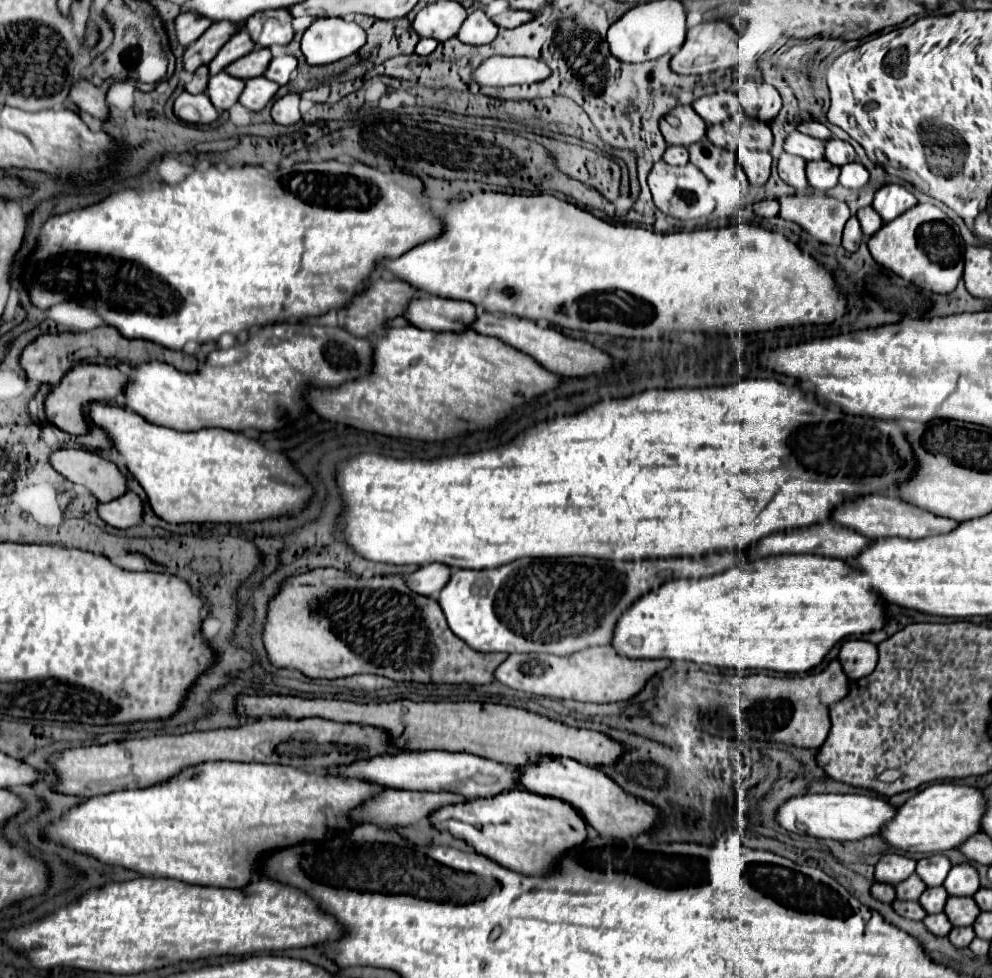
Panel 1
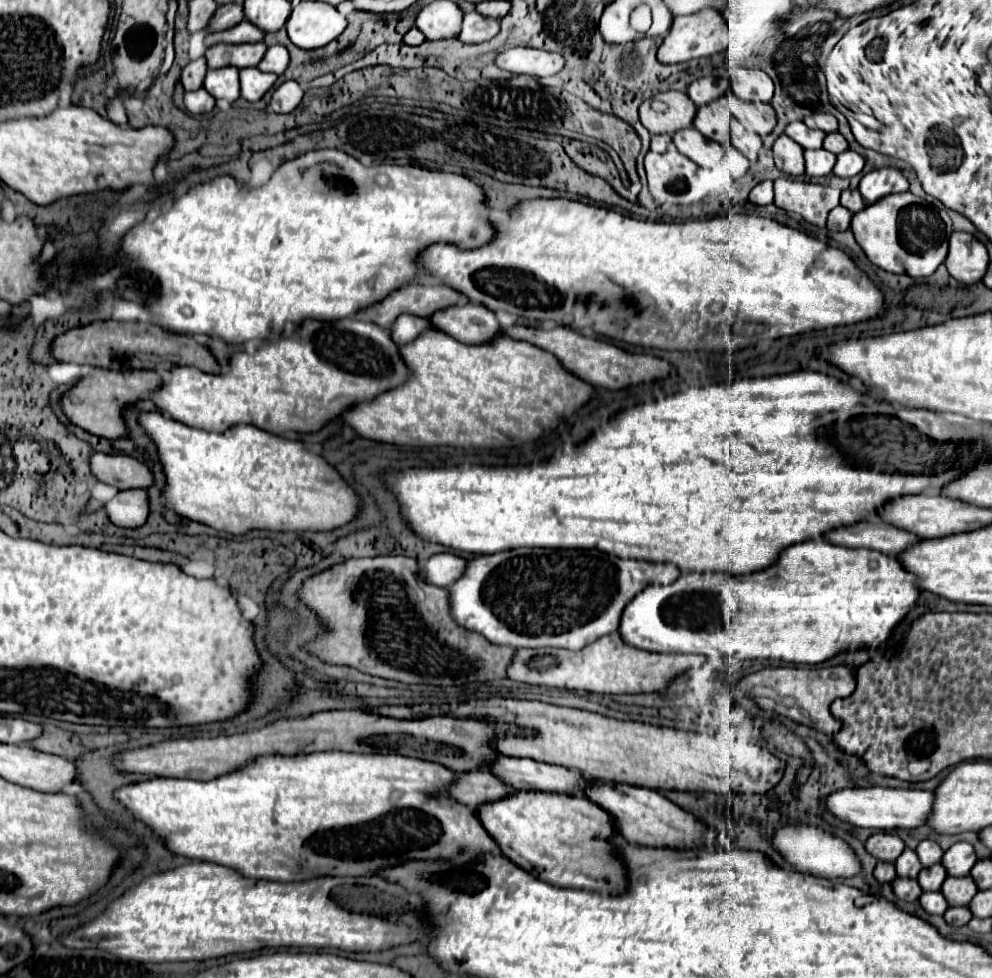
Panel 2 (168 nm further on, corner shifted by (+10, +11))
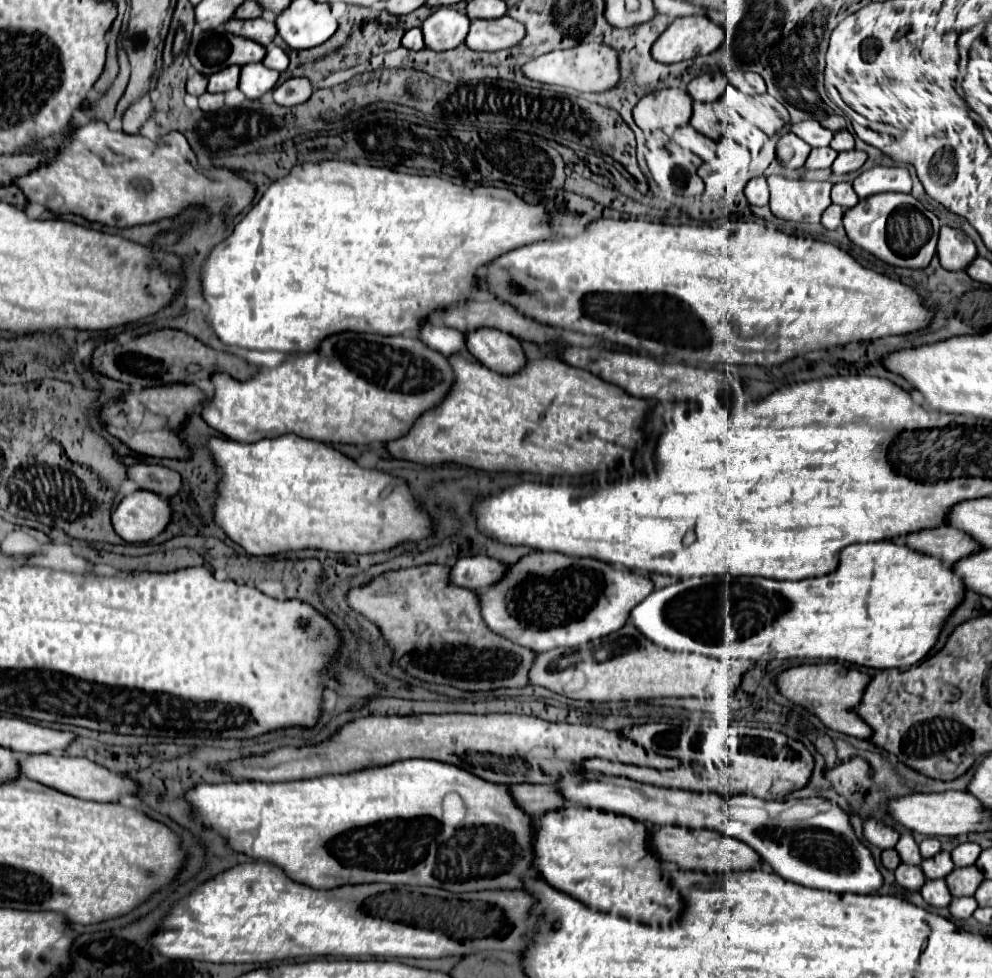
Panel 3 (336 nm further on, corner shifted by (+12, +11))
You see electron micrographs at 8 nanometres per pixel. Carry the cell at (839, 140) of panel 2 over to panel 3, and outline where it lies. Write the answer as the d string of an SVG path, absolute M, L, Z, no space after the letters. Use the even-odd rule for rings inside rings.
M847 129L837 131L835 137L833 137L833 141L831 141L831 147L835 151L849 151L849 149L853 149L853 135Z

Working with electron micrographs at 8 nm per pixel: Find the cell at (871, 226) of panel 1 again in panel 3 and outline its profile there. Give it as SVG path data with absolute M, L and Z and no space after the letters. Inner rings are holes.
M835 183L833 189L831 189L831 201L837 203L837 205L841 205L843 209L849 209L849 207L853 207L853 205L859 203L859 197L853 191L851 183Z

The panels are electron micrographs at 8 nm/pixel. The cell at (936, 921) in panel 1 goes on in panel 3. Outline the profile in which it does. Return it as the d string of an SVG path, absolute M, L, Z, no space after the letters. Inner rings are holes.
M933 879L933 881L927 881L923 887L921 887L921 895L923 899L933 905L933 907L947 907L951 903L951 893L947 889L947 883L945 879Z

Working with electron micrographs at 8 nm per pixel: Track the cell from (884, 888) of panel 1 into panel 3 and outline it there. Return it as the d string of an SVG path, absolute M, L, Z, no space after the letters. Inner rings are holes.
M885 849L885 851L881 853L881 861L883 861L883 865L885 865L887 869L891 869L891 871L901 863L899 853L897 853L895 849Z

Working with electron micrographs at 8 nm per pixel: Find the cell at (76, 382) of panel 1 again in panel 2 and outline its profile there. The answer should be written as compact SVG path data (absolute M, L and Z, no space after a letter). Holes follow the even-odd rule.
M91 367L77 383L61 397L61 411L65 417L99 437L117 439L125 435L125 425L121 421L121 407L127 403L133 403L139 399L141 391L151 391L155 385L159 385L159 375L149 369L131 369L131 371L111 371L111 369L99 369Z

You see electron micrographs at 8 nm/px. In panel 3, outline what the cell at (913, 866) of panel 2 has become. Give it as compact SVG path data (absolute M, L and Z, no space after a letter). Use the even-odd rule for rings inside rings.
M903 833L901 839L897 841L895 849L899 851L901 861L909 861L909 863L915 863L915 865L919 865L923 861L921 855L919 855L919 845L915 843L915 839L913 839L911 833Z

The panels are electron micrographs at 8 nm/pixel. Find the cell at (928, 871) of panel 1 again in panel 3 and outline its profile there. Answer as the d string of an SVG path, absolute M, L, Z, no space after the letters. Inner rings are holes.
M925 839L925 841L921 841L921 857L923 859L929 859L929 857L933 857L939 851L941 851L941 843L937 839Z

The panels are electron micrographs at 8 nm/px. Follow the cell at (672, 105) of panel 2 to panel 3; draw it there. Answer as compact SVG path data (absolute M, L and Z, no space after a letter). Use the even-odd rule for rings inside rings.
M659 89L645 95L633 109L633 119L643 131L661 129L667 135L685 123L691 117L693 99L687 91L681 89Z

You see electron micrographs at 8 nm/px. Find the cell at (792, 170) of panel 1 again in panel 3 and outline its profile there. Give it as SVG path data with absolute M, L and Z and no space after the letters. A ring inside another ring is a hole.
M795 133L781 135L781 139L777 143L777 157L779 157L781 165L789 167L789 169L801 169L805 165L809 151L811 151L811 147L805 141L801 141Z

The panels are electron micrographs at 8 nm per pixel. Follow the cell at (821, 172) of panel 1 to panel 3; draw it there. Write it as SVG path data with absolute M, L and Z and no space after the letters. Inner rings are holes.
M821 147L821 149L811 149L805 169L827 169L833 165L837 157L837 151L831 147Z

